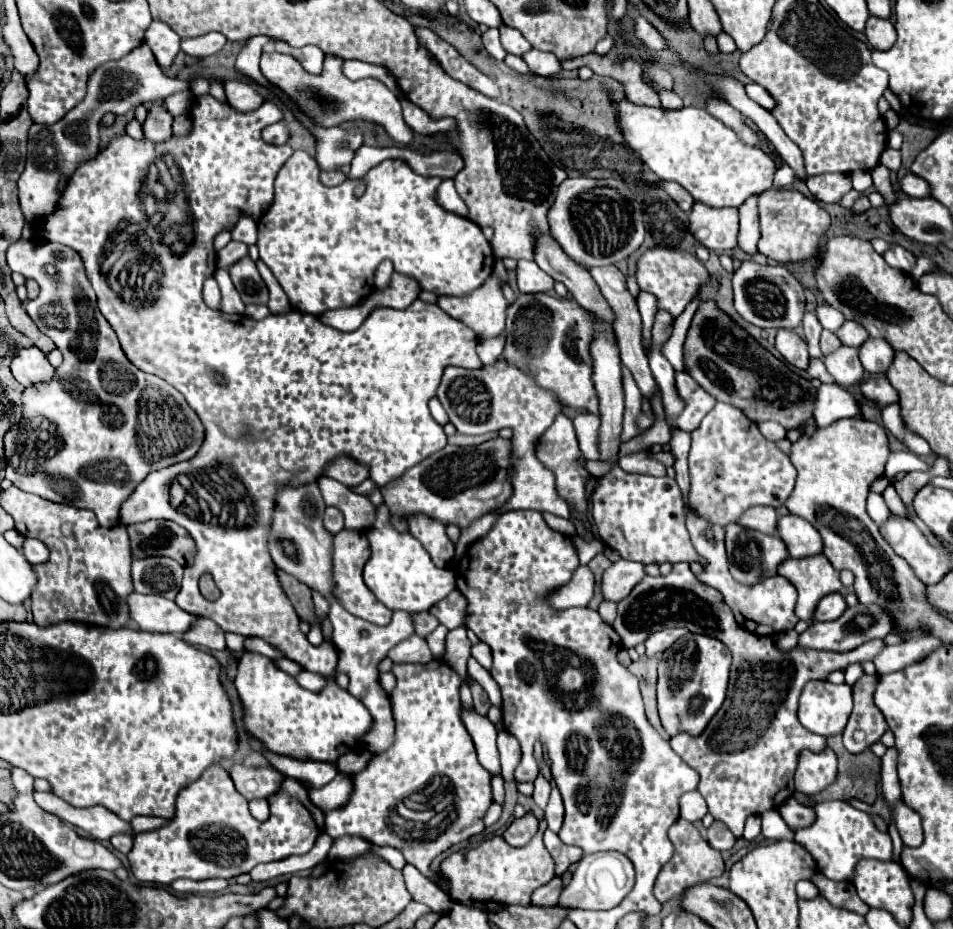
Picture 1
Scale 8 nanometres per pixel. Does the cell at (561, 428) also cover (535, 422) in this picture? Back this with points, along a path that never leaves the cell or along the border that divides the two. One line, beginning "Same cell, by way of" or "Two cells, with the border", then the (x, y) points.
Two cells, with the border (564, 412), (559, 413), (554, 418), (552, 425), (540, 436), (535, 449), (538, 460), (548, 470), (552, 471), (554, 482)

